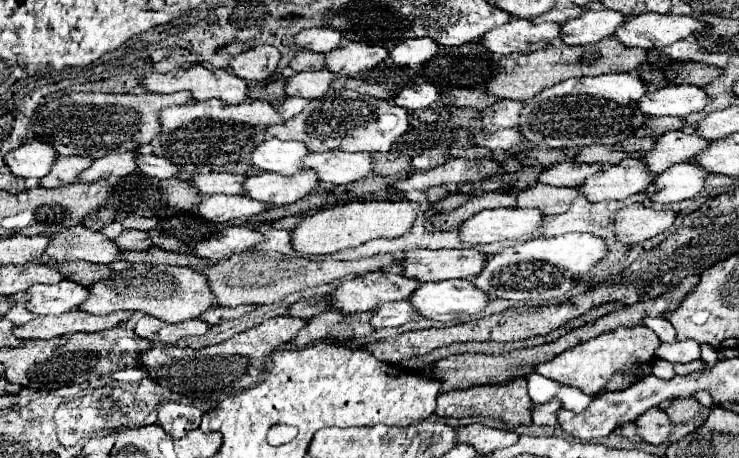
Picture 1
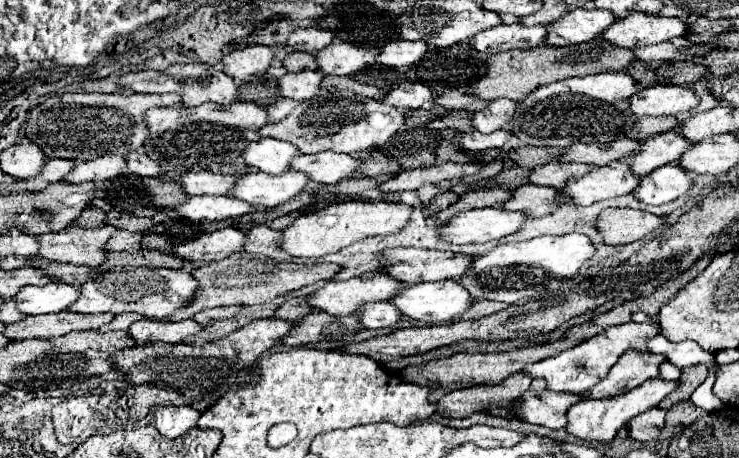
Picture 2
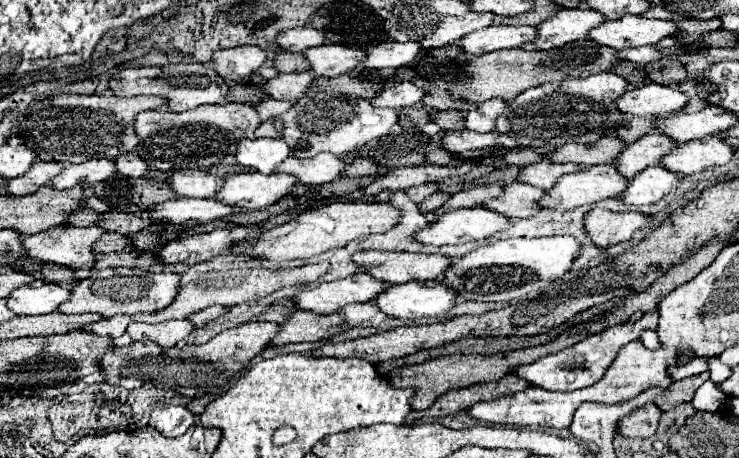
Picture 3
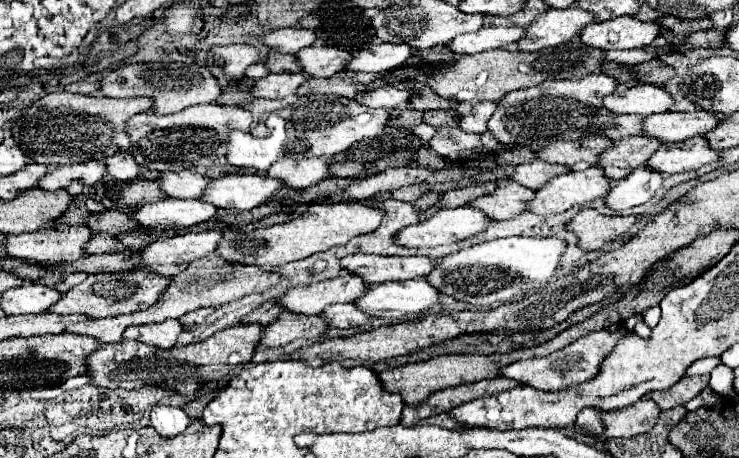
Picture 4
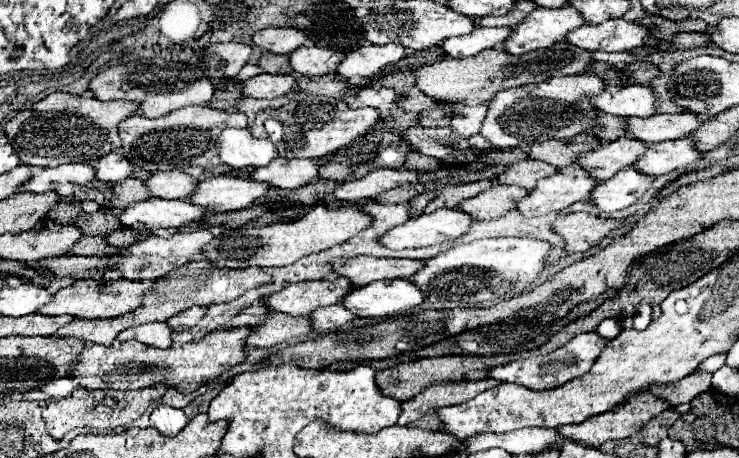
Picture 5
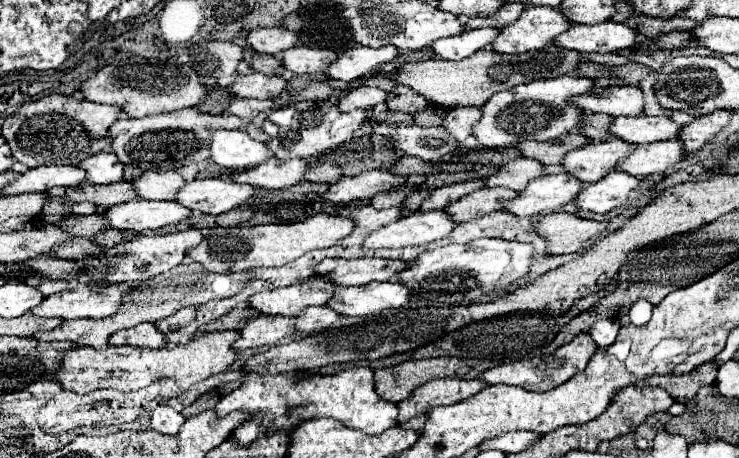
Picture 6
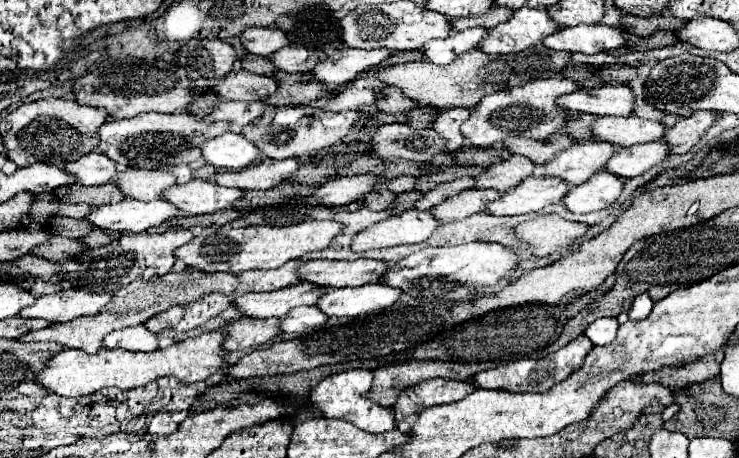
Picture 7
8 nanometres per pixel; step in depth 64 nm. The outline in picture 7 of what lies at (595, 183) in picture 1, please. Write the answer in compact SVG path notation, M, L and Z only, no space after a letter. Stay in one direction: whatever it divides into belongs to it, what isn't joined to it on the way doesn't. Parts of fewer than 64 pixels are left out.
M550 176L544 178L526 178L514 190L502 194L500 200L494 200L486 206L486 212L494 216L524 216L542 210L544 206L558 204L564 200L564 192L572 186L564 184L564 180L556 180Z

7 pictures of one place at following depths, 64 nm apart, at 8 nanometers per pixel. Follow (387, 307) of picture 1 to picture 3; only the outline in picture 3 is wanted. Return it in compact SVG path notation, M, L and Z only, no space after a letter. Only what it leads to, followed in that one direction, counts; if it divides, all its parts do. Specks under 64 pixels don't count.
M374 302L350 304L342 310L342 318L350 322L350 326L380 326L388 316Z

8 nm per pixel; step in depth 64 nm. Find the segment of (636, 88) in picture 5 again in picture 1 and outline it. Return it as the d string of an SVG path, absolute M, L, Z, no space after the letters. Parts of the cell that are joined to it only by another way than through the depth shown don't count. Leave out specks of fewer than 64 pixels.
M692 84L654 88L640 98L640 110L648 116L678 116L686 118L694 112L702 112L712 104L712 96L704 88Z

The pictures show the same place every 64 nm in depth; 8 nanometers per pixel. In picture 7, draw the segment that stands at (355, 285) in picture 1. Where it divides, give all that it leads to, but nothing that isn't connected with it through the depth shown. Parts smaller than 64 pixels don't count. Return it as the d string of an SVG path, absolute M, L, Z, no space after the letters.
M296 282L286 288L274 290L274 292L248 292L240 298L236 298L236 306L244 316L250 318L282 318L286 316L292 308L298 306L312 306L324 296L326 288L320 288L318 284L308 284L308 282Z

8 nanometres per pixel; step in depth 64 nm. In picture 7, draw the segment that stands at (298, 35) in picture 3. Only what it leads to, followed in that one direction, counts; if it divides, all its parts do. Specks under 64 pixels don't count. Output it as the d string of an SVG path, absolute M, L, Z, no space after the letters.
M248 28L240 38L242 38L242 46L250 54L258 54L258 56L272 56L274 52L290 44L288 34L278 28L274 30L272 28Z

